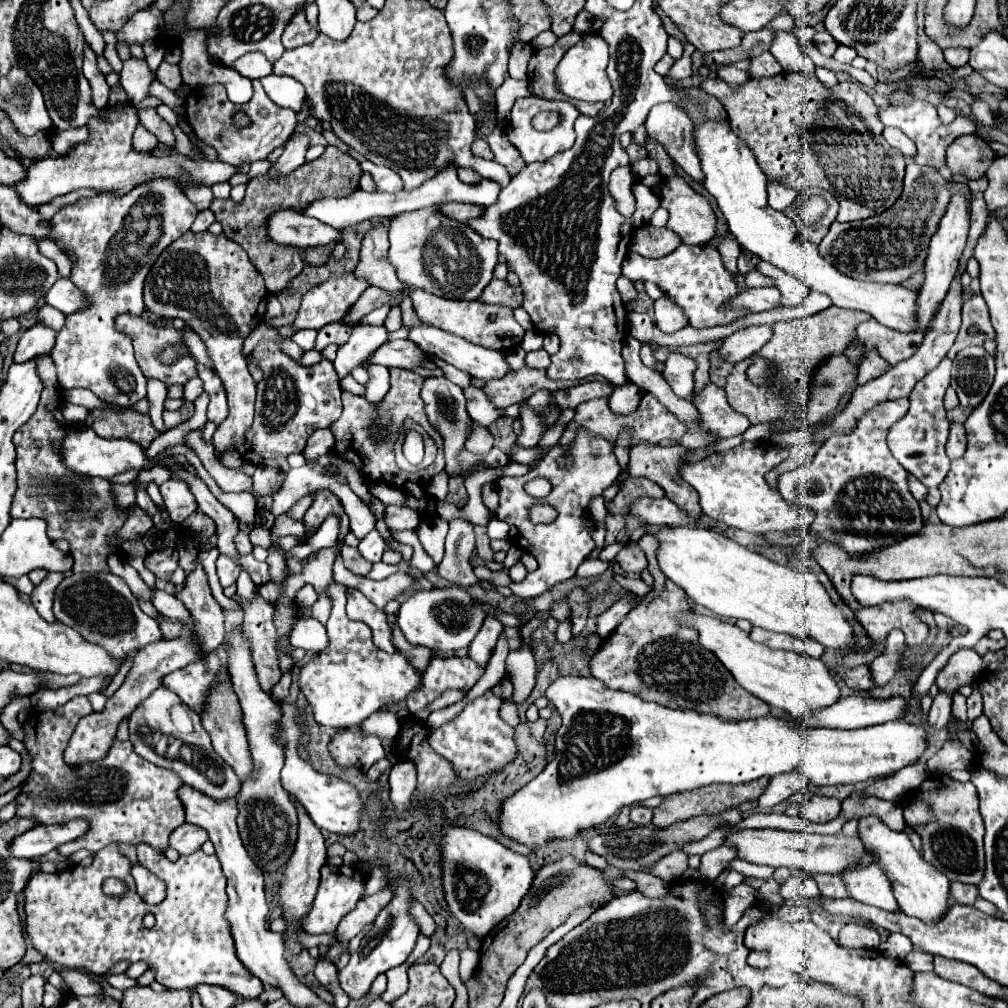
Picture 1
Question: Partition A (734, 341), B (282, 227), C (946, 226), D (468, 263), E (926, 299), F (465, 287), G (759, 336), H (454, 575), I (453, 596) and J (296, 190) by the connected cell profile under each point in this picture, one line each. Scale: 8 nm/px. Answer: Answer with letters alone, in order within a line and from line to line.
A G
B
C E
D F
H
I
J

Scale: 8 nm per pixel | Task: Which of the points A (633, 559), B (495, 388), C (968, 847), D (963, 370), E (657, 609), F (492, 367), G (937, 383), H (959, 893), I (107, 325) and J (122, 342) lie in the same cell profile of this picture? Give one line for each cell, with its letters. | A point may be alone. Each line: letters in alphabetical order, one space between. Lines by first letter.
A
B
C
D
E
F
G
H
I J

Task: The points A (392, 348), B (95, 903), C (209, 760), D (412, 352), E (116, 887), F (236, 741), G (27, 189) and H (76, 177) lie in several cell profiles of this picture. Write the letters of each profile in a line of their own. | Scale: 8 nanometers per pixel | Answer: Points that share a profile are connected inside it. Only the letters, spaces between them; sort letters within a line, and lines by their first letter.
A D
B
C
E
F
G H

